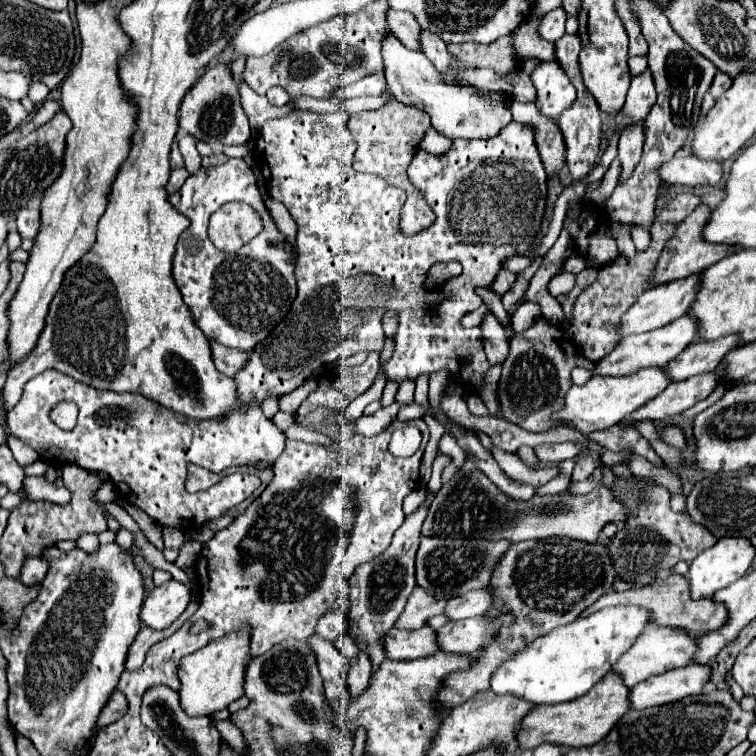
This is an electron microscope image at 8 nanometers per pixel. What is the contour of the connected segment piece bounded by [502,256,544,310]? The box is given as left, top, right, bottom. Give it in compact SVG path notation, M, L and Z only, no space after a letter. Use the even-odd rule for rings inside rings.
M538 256L538 258L534 258L534 262L532 262L524 272L518 274L516 284L514 284L514 286L512 286L512 288L502 296L502 304L504 304L506 310L510 310L510 308L514 308L514 306L526 302L524 294L526 294L526 290L528 290L528 286L530 286L532 274L536 274L536 270L538 270L542 264L544 264L544 258Z

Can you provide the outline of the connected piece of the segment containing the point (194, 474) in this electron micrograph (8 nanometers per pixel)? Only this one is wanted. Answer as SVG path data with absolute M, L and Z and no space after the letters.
M190 464L188 466L188 478L186 478L186 490L192 490L192 492L206 490L208 486L216 484L224 476L224 472L212 473L204 470L204 468L200 468L200 466L196 466L196 464Z

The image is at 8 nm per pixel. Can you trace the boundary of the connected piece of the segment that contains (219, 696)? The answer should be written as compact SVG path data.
M240 628L224 638L212 640L204 648L184 656L178 666L178 676L182 682L180 702L190 716L208 716L216 710L226 708L230 702L244 696L244 672L250 662L250 638L252 628Z

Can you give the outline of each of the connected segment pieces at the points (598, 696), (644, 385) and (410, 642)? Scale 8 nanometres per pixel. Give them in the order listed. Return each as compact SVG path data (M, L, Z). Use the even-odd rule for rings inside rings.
M608 672L588 696L580 696L580 700L570 700L568 704L554 706L536 706L524 720L518 732L520 748L536 748L542 742L554 742L560 746L580 748L592 746L604 740L604 736L614 728L614 724L630 710L630 690L624 684L622 676L616 672Z
M644 368L628 376L592 376L584 386L572 386L566 396L566 408L554 418L560 418L566 424L572 424L582 434L590 434L594 430L610 428L624 420L634 410L642 408L646 402L656 398L672 380L664 372L664 368Z
M430 626L418 630L392 628L384 638L384 648L390 660L416 660L440 652L436 632Z

